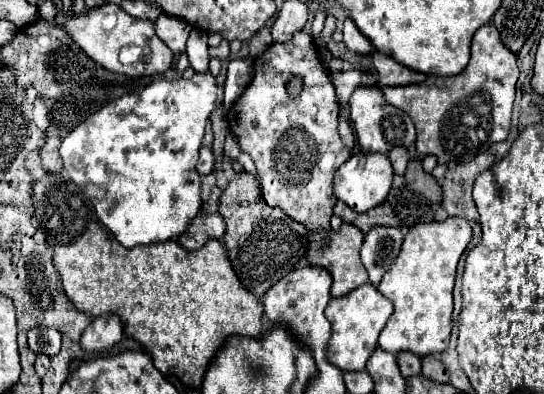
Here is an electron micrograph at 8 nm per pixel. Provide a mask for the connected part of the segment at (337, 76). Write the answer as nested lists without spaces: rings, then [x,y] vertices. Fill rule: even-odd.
[[[342,71],[342,73],[330,73],[332,85],[336,89],[340,105],[346,105],[352,91],[360,85],[376,85],[374,77],[370,73],[360,73],[360,71]]]

